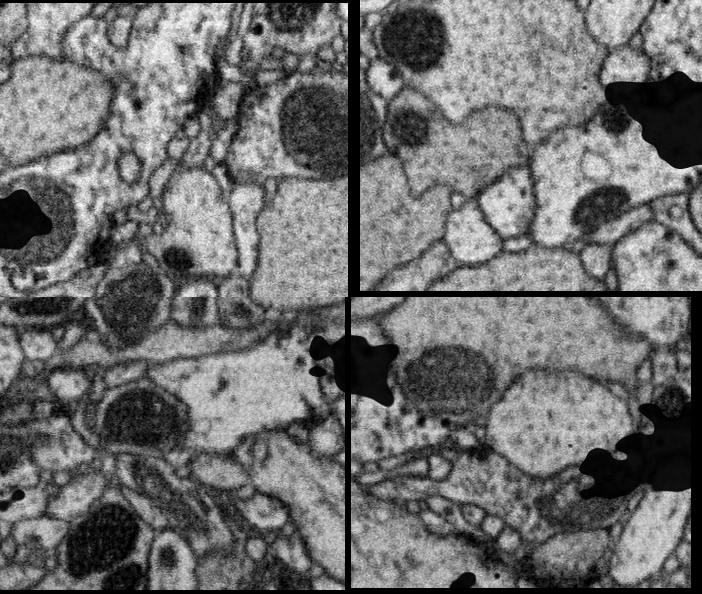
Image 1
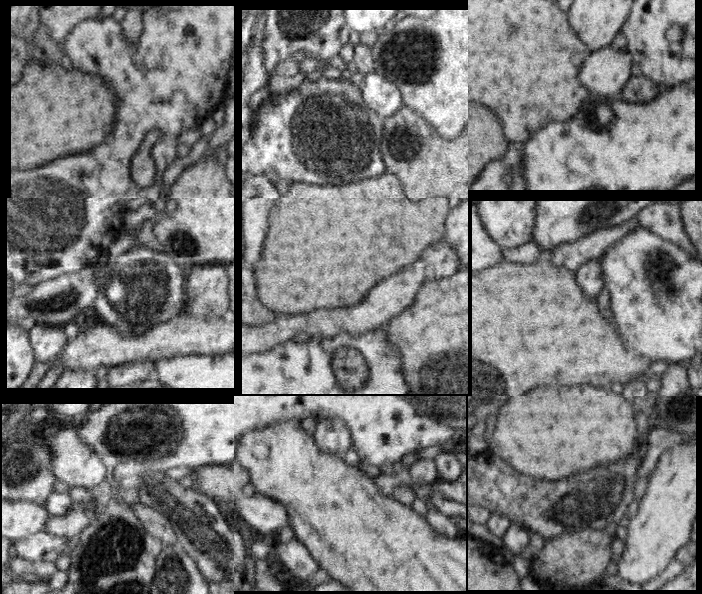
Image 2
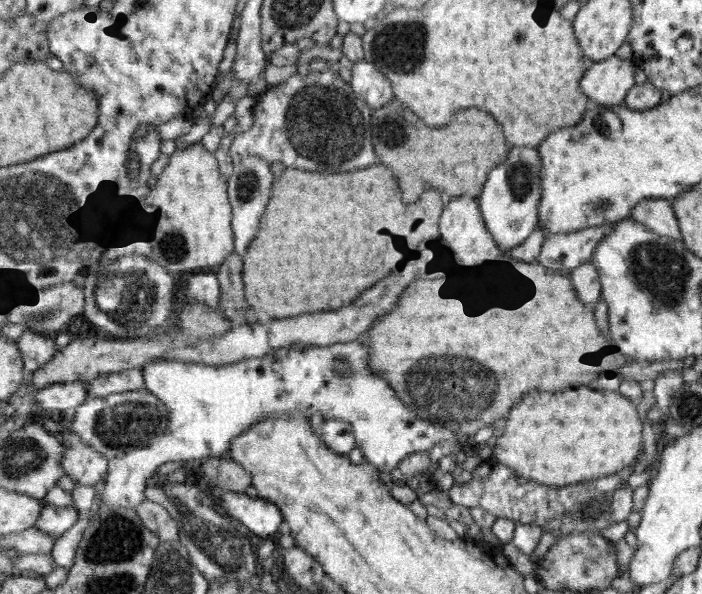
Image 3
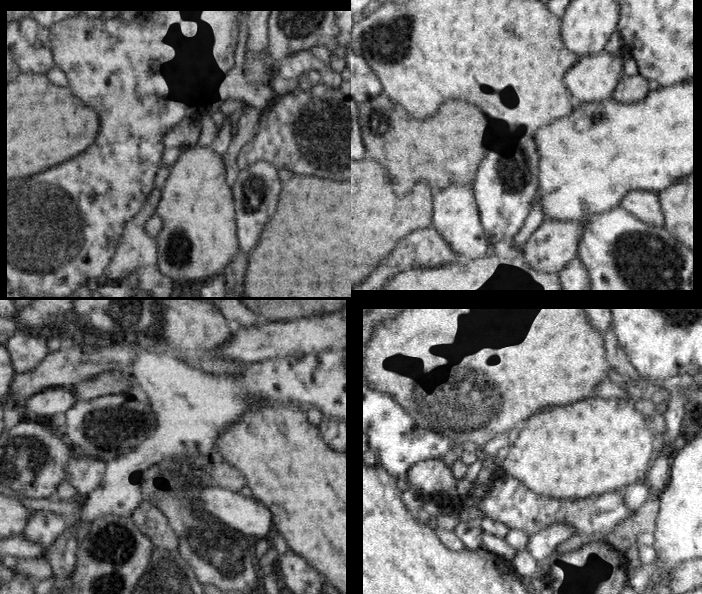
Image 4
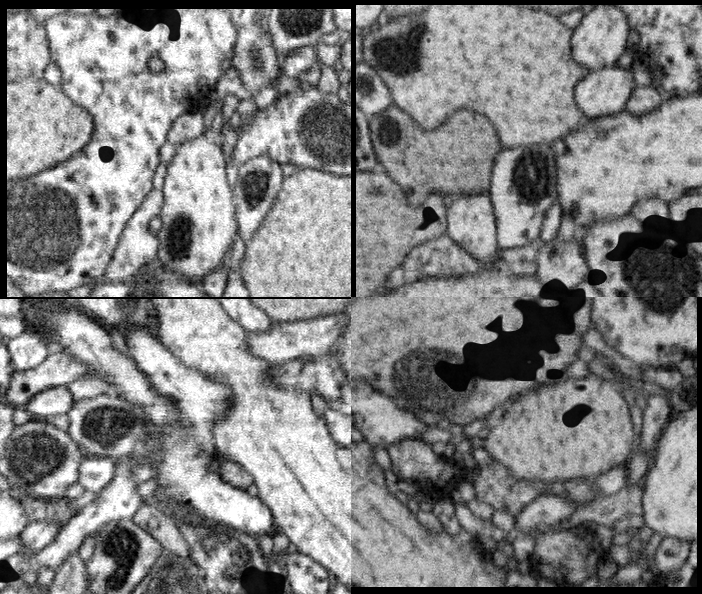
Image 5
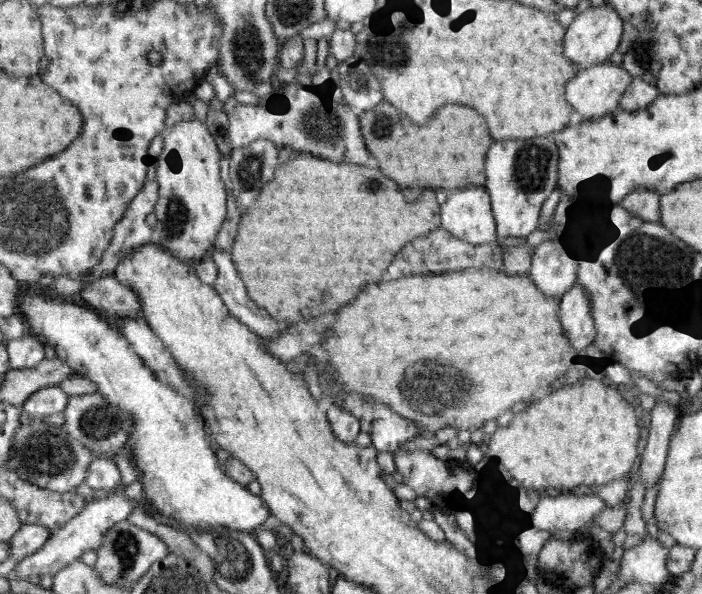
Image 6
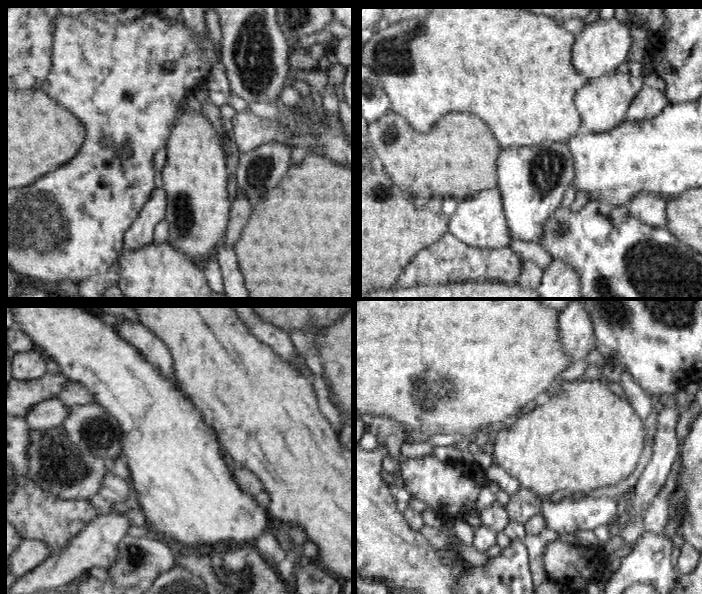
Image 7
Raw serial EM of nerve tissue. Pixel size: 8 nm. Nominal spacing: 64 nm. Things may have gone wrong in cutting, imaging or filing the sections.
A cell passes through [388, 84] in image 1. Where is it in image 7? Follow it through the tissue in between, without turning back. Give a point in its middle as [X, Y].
[367, 92]

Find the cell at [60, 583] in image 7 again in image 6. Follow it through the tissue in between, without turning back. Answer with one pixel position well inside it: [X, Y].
[87, 531]

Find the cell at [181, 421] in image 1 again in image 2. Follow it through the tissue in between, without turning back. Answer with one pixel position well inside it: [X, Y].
[144, 426]

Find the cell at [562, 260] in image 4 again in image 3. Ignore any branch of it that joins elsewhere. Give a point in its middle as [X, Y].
[562, 254]

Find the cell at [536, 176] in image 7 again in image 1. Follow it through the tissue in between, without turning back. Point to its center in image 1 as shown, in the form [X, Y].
[509, 205]

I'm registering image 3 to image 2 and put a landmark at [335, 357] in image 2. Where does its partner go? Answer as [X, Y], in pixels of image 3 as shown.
[328, 360]

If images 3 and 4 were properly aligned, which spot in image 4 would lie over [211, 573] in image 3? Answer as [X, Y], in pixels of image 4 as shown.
[206, 575]

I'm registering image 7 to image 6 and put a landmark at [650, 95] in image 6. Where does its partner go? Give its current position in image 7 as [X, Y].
[661, 103]

